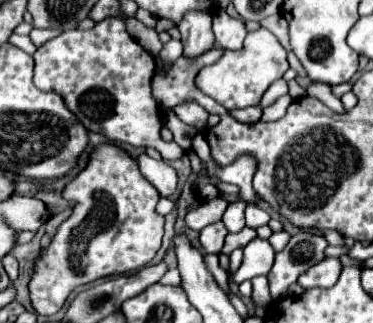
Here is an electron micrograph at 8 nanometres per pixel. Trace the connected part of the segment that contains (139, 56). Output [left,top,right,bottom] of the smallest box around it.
[33,17,185,161]

